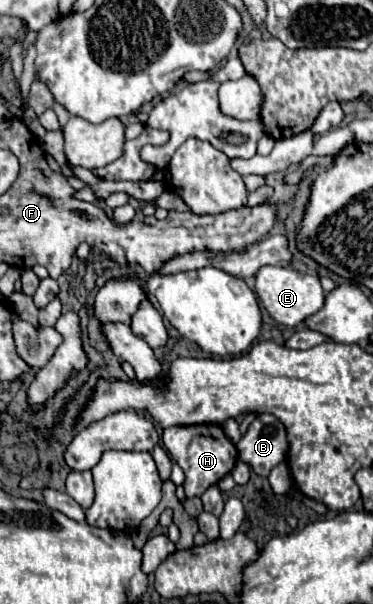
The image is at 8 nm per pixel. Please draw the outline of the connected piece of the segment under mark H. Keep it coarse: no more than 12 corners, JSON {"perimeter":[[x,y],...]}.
{"perimeter":[[222,425],[168,427],[162,445],[200,497],[238,461]]}

